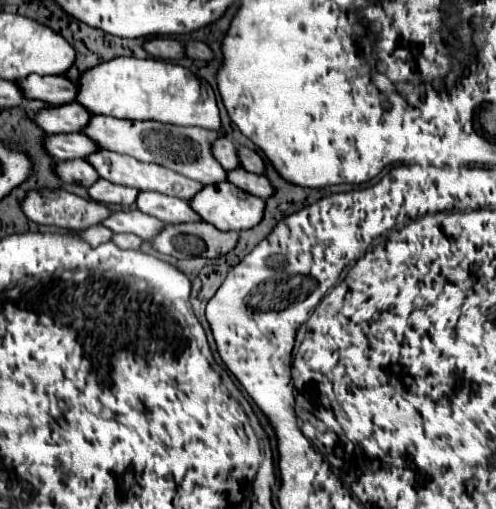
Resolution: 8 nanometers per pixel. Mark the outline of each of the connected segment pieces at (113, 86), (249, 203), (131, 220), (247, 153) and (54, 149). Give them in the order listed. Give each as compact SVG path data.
M116 57L86 71L80 81L80 105L98 115L118 119L150 119L170 125L190 125L204 129L220 129L220 111L214 89L208 81L198 79L188 69L162 59Z
M228 181L206 185L204 191L196 193L196 199L192 199L190 205L204 221L222 231L252 229L262 221L266 209L264 199L248 195Z
M138 209L134 211L118 211L112 213L104 225L116 233L136 233L144 241L152 241L158 233L164 231L164 223L160 219L154 219L152 215L146 215Z
M240 147L240 149L238 149L238 155L240 155L240 163L242 163L244 169L264 175L264 171L266 171L266 161L264 161L256 151L246 149L246 147Z
M64 133L64 135L48 135L46 137L48 153L58 161L68 159L86 159L92 153L100 151L94 139L82 133Z

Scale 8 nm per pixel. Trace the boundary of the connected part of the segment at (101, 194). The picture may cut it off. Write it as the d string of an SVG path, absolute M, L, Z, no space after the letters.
M98 179L98 181L88 189L88 193L90 193L90 197L92 197L94 201L100 201L100 203L132 205L132 203L136 203L138 189L124 187L124 185L116 185L116 183L108 183L106 179Z

